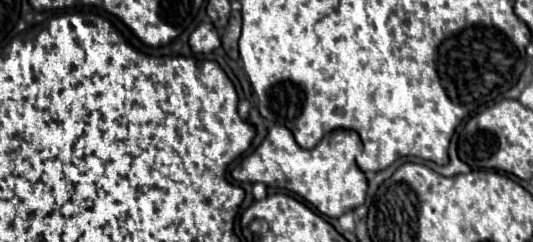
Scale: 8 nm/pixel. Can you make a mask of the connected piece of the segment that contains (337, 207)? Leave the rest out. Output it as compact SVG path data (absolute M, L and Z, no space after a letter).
M272 126L266 140L248 154L238 168L232 170L232 178L238 182L264 182L268 186L286 188L306 202L314 204L318 212L330 218L338 218L348 210L364 204L368 182L364 172L356 166L356 154L362 146L360 136L354 130L332 130L312 150L304 150L296 144L292 132L286 126Z

